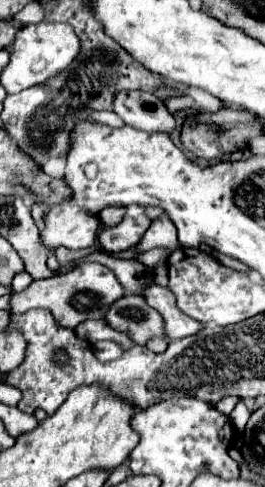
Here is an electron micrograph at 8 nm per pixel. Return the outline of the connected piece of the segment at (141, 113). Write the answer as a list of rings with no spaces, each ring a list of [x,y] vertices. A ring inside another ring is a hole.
[[[148,91],[118,93],[118,97],[114,97],[114,113],[126,125],[134,125],[142,131],[170,133],[174,127],[174,119],[164,101]]]

